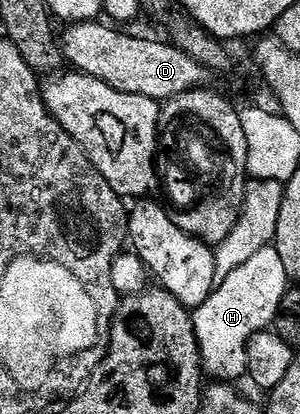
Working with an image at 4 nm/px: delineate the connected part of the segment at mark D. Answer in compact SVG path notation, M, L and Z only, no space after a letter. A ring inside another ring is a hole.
M102 20L76 22L67 25L65 27L66 31L61 31L62 57L69 65L70 62L74 65L71 67L77 73L85 74L87 78L100 80L125 94L148 96L153 102L159 104L165 103L167 100L180 96L189 90L201 90L209 83L206 81L212 78L211 71L203 68L196 60L192 60L192 56L180 52L180 48L176 48L169 41L157 42L154 38L137 38L134 34L125 34L122 31L125 29L115 28L113 25L110 25L111 27L105 26L105 24L110 25Z

